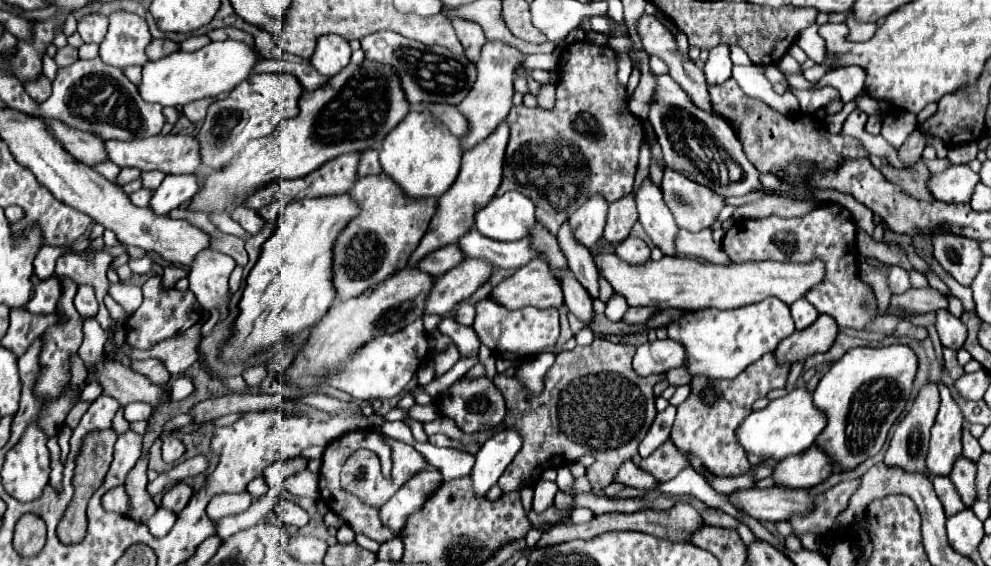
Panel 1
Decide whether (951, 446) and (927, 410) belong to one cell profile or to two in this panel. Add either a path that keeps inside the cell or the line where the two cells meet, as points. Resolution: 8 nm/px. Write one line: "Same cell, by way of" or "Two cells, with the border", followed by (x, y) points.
Two cells, with the border (931, 476), (928, 473), (926, 459), (930, 448), (930, 431), (940, 408), (938, 385)

